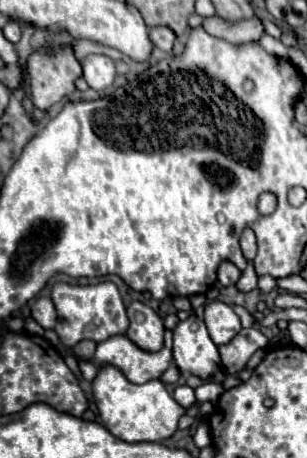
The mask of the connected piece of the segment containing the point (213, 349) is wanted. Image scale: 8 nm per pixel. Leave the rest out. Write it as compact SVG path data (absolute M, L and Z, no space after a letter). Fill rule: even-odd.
M191 315L173 329L173 359L183 373L197 375L207 381L221 369L217 345L209 339L201 319Z

